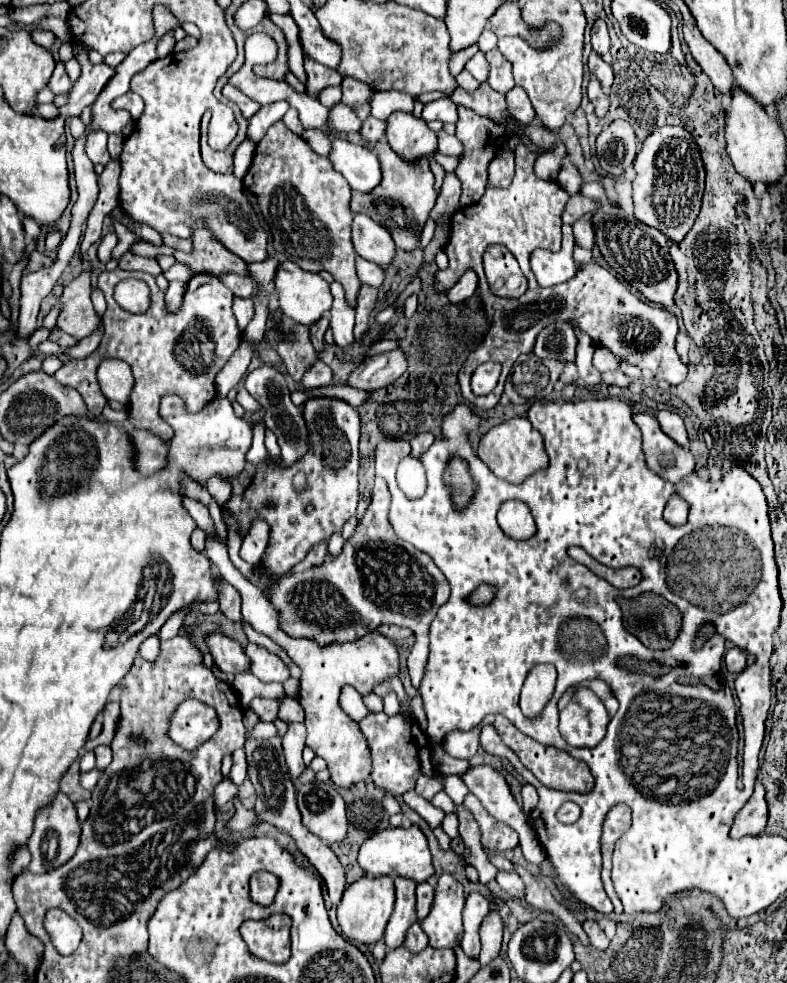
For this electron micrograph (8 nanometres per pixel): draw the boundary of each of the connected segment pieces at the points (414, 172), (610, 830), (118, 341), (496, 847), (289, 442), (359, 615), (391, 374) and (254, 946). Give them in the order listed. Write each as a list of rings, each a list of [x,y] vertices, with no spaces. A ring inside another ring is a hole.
[[[378,142],[376,152],[382,164],[382,182],[370,194],[354,192],[350,200],[350,210],[354,214],[366,214],[374,222],[382,224],[392,234],[396,248],[404,252],[412,252],[420,240],[430,210],[436,204],[438,194],[434,190],[434,176],[430,172],[426,158],[416,162],[406,162],[400,156],[396,156],[396,152],[392,152],[392,148],[386,142]]]
[[[618,804],[614,806],[604,820],[604,834],[601,836],[601,852],[602,860],[604,860],[604,868],[601,871],[601,879],[604,883],[606,891],[612,904],[614,904],[614,912],[620,914],[622,912],[622,904],[620,898],[612,886],[611,870],[612,870],[612,850],[616,840],[630,828],[630,808],[626,804]]]
[[[120,268],[112,272],[102,272],[98,278],[98,288],[106,294],[106,302],[108,302],[108,310],[102,316],[106,328],[102,344],[92,356],[84,360],[70,360],[54,376],[60,384],[78,390],[82,400],[88,404],[88,410],[98,418],[106,404],[106,396],[100,392],[98,378],[96,378],[96,368],[100,360],[120,358],[128,362],[134,374],[134,388],[130,394],[130,422],[136,428],[144,428],[158,434],[162,440],[172,440],[174,430],[158,414],[160,398],[164,394],[178,394],[186,402],[188,412],[200,412],[210,400],[214,400],[216,394],[214,378],[224,368],[224,364],[228,362],[228,358],[240,346],[242,340],[236,326],[236,318],[232,314],[234,294],[216,276],[196,274],[188,282],[188,290],[184,294],[184,304],[180,312],[166,314],[164,308],[160,310],[160,290],[154,282],[154,276],[146,272],[126,272]],[[128,276],[140,278],[150,286],[152,306],[144,314],[130,314],[124,308],[120,308],[112,298],[114,286]],[[192,328],[196,328],[198,334],[192,334],[190,332]]]
[[[468,793],[463,804],[482,828],[482,846],[486,852],[508,852],[518,846],[516,832],[508,824],[500,824],[500,820],[492,818],[476,796]]]
[[[260,366],[254,372],[250,372],[244,380],[244,388],[264,406],[266,416],[264,416],[264,424],[266,428],[270,428],[276,438],[278,444],[282,448],[282,464],[294,464],[296,460],[300,460],[300,456],[304,456],[304,452],[308,452],[308,428],[304,424],[302,418],[302,408],[294,406],[290,400],[290,390],[284,382],[284,374],[278,372],[274,366]]]
[[[376,478],[366,514],[358,520],[354,534],[338,556],[328,554],[324,564],[300,574],[288,572],[280,578],[260,568],[262,574],[274,580],[274,586],[264,594],[280,612],[280,628],[288,636],[308,636],[316,644],[344,644],[366,636],[380,624],[396,624],[410,628],[416,636],[412,658],[416,654],[416,660],[428,660],[430,622],[450,596],[448,580],[438,574],[428,554],[396,538],[388,524],[388,506],[388,486],[382,478]]]
[[[402,350],[384,352],[378,356],[372,356],[364,360],[352,374],[348,384],[366,392],[384,388],[392,382],[396,382],[408,368],[406,354]]]
[[[274,914],[266,920],[246,920],[240,926],[240,934],[248,950],[262,960],[280,964],[290,958],[290,918],[286,914]]]

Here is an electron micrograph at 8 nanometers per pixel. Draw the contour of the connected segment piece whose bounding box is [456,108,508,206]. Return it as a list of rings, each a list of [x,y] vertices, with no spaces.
[[[458,108],[458,116],[460,118],[458,118],[458,124],[456,124],[456,136],[464,144],[464,154],[460,156],[460,166],[456,170],[456,176],[462,184],[460,204],[468,206],[468,204],[476,204],[476,200],[482,198],[484,188],[486,188],[486,180],[488,180],[488,164],[492,162],[492,158],[500,150],[508,132],[506,132],[504,126],[500,126],[500,124],[488,120],[488,118],[482,118],[468,108]]]

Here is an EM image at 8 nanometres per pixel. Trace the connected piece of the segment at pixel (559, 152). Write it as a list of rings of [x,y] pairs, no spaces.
[[[558,141],[553,151],[538,156],[534,163],[535,174],[544,180],[556,180],[566,155],[567,149],[565,145],[561,141]]]

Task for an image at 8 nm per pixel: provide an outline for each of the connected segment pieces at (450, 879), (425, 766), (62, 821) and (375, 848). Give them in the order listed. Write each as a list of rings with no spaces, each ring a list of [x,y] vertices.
[[[452,874],[438,878],[432,910],[420,922],[432,948],[456,948],[460,944],[464,900],[464,888]]]
[[[384,712],[370,714],[360,722],[360,730],[368,738],[372,750],[372,782],[380,786],[384,792],[392,796],[402,796],[408,788],[416,786],[416,776],[420,772],[428,776],[434,774],[430,750],[422,736],[416,740],[416,734],[412,734],[414,722],[404,712],[400,712],[396,718],[388,718]]]
[[[58,792],[48,806],[40,808],[40,812],[34,820],[34,832],[28,840],[28,850],[32,854],[28,870],[36,872],[36,874],[52,872],[52,868],[58,868],[60,864],[66,864],[74,856],[74,852],[78,848],[78,842],[80,842],[80,824],[78,824],[78,818],[76,818],[76,808],[66,794]]]
[[[418,826],[392,828],[392,830],[382,830],[372,834],[360,846],[358,864],[370,876],[402,876],[414,882],[424,882],[434,876],[434,866],[432,866],[432,856],[428,852],[426,836]]]

